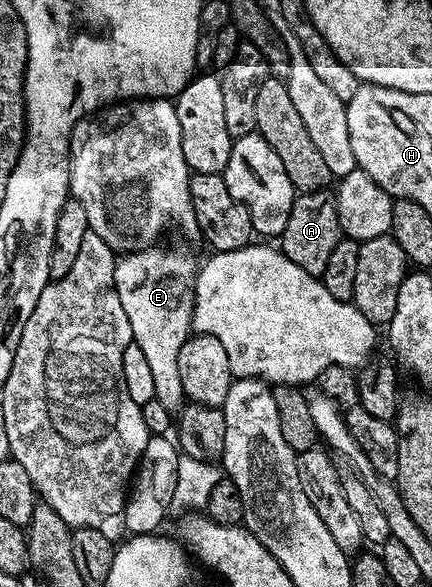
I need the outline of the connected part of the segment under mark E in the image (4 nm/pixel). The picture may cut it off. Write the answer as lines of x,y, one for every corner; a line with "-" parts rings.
163,244
147,246
144,250
135,250
121,255
114,263
114,287
116,296
120,296
120,304
128,315
128,324
132,324
133,345
144,352
148,360
148,368
152,372
152,380
156,383
154,398
164,404
172,412
181,411
184,395
180,384
180,348
184,348
186,339
192,333
194,321
194,279
196,265
182,250
169,250

